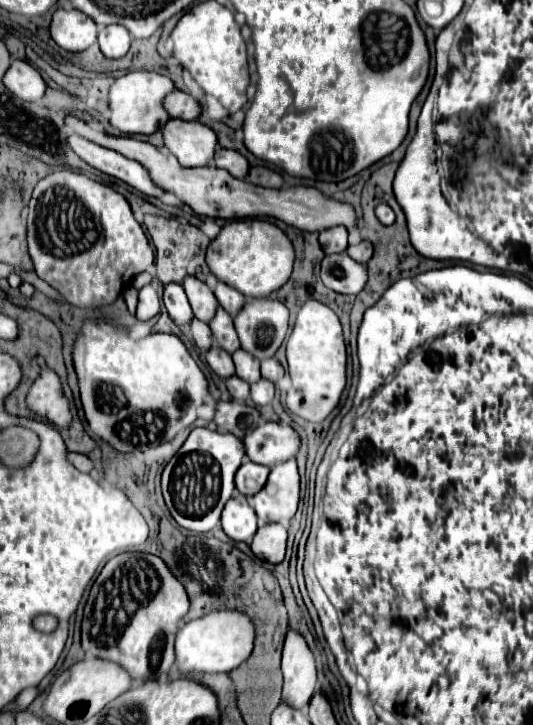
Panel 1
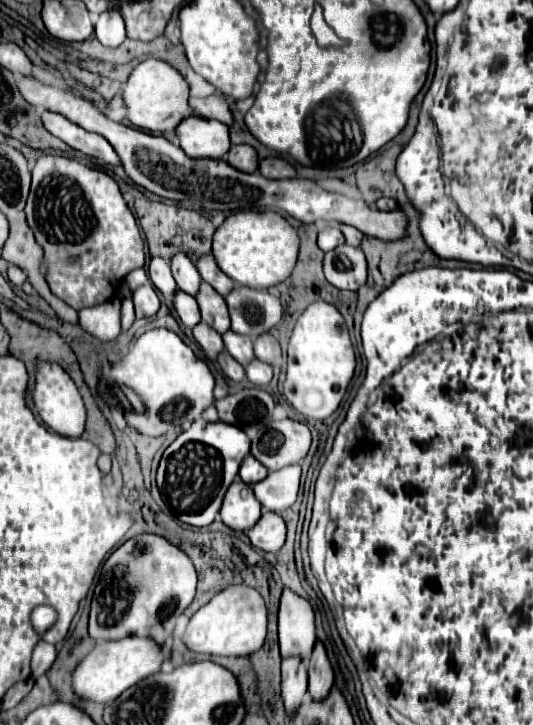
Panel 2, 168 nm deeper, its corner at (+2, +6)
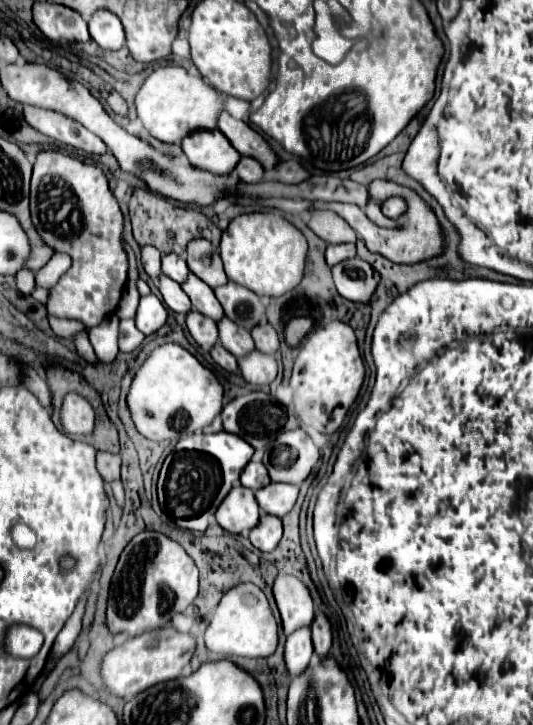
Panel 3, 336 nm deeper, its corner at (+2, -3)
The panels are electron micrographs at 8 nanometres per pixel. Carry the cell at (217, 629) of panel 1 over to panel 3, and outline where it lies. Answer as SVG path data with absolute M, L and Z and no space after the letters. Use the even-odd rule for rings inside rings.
M238 584L230 588L206 630L206 646L210 652L224 656L248 656L248 658L268 658L278 646L278 624L270 610L268 598L256 584Z

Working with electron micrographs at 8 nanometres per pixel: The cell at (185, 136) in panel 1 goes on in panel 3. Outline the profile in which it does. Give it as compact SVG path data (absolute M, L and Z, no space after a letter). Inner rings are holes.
M198 130L182 140L182 150L194 168L226 176L230 174L240 154L234 150L230 140L218 130Z

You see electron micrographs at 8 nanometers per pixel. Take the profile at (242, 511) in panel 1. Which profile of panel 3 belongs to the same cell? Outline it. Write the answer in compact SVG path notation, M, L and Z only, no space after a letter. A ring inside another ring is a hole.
M240 484L230 490L230 494L226 496L226 500L222 500L216 512L218 524L230 534L248 532L250 528L254 528L254 524L258 524L258 516L260 508L254 492Z

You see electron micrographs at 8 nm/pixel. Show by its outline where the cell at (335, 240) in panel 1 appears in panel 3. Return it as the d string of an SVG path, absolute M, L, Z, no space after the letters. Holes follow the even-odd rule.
M330 244L326 248L326 262L330 266L336 266L354 256L356 256L356 244Z

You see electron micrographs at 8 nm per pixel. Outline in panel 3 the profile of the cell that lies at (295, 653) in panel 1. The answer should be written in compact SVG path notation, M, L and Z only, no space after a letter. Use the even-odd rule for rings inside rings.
M278 574L274 580L274 598L282 616L284 632L294 632L294 628L312 624L314 606L308 586L290 574Z

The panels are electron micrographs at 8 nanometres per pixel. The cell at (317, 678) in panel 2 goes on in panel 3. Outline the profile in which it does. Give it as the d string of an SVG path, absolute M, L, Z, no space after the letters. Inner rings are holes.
M316 612L314 616L312 642L314 642L314 650L318 658L326 658L330 652L330 644L332 644L332 630L330 630L330 620L322 612Z

